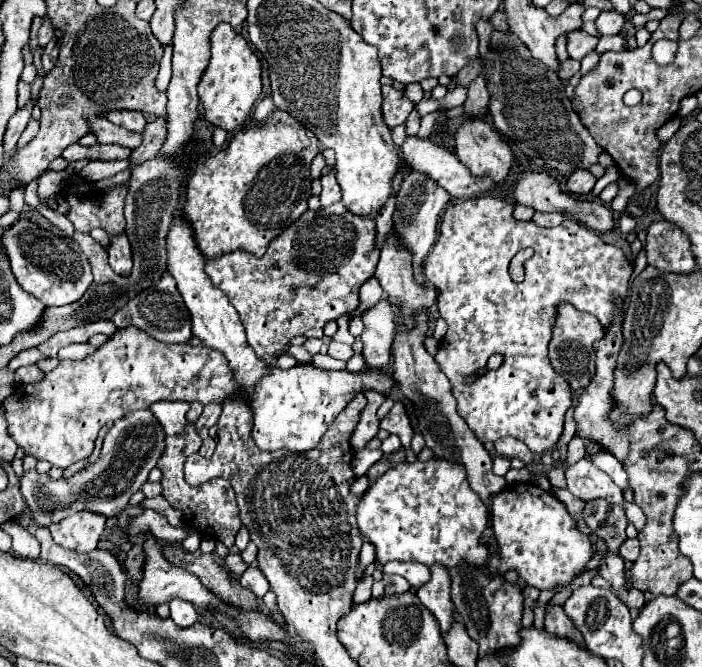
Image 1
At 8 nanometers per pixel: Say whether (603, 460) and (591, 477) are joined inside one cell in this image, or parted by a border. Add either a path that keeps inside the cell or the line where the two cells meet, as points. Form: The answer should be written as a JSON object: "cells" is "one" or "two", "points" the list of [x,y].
{"cells":"two","points":[[587,457],[599,470],[608,474],[611,480],[623,491]]}

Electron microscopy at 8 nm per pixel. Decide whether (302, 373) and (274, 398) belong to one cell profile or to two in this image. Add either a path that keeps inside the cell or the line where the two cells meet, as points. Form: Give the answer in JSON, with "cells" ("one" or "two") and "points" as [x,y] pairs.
{"cells":"one","points":[[294,375],[282,391]]}

